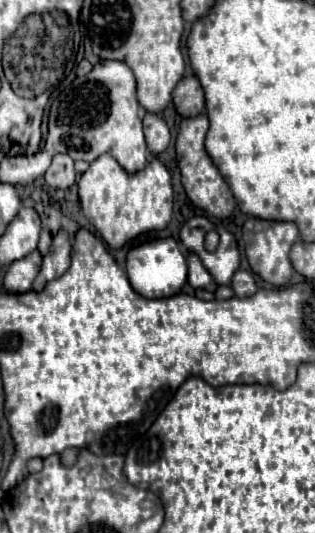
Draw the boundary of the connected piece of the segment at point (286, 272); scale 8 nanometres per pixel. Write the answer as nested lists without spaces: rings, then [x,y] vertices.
[[[248,218],[242,228],[242,238],[246,242],[246,258],[252,268],[264,282],[272,286],[284,286],[292,276],[292,264],[288,252],[292,244],[298,240],[298,228],[294,222],[276,222],[262,218]]]

